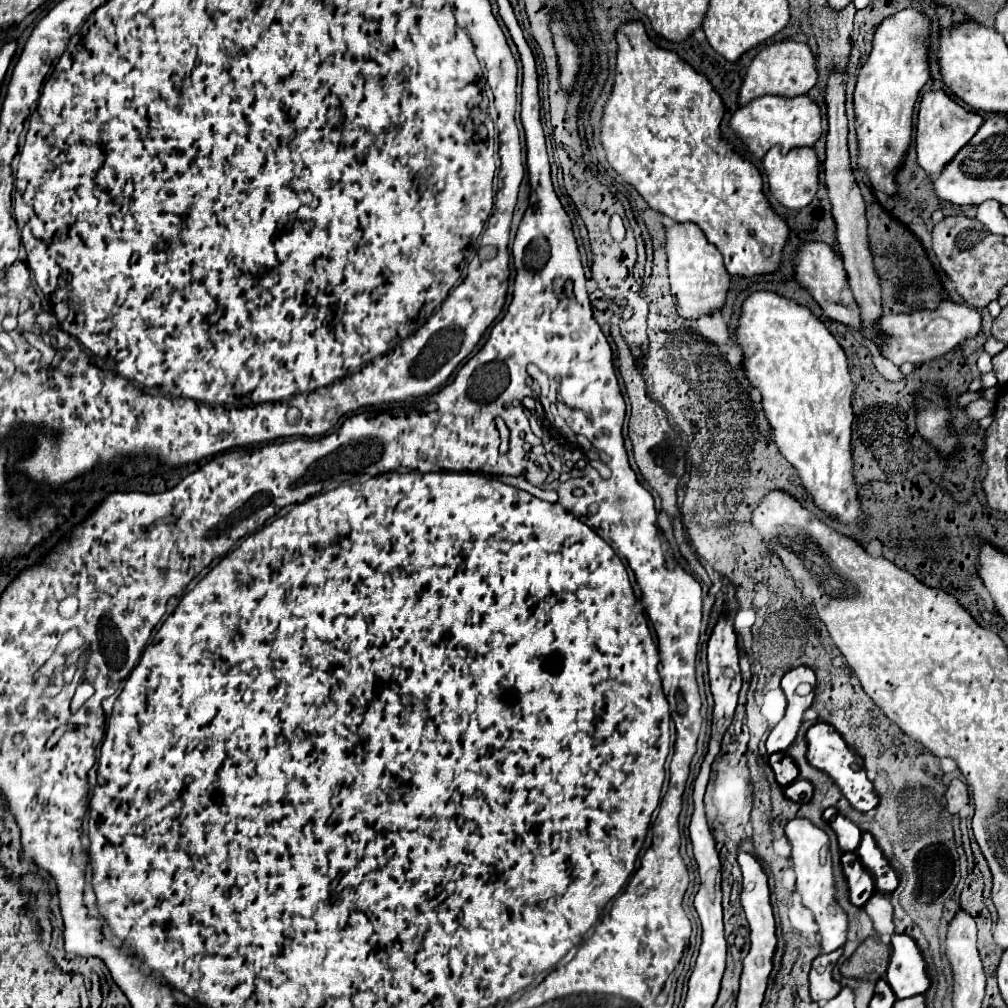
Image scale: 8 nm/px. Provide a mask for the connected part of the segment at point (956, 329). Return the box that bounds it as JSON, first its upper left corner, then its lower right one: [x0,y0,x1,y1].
[880,298,982,366]

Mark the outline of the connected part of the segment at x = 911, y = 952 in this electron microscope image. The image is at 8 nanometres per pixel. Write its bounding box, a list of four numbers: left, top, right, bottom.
[886,934,928,998]

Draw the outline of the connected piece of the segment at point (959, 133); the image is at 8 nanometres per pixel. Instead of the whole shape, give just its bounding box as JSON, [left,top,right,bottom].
[916,90,984,176]

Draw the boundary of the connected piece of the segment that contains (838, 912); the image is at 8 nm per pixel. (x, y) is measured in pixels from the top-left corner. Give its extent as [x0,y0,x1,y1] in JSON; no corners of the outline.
[784,818,848,952]

